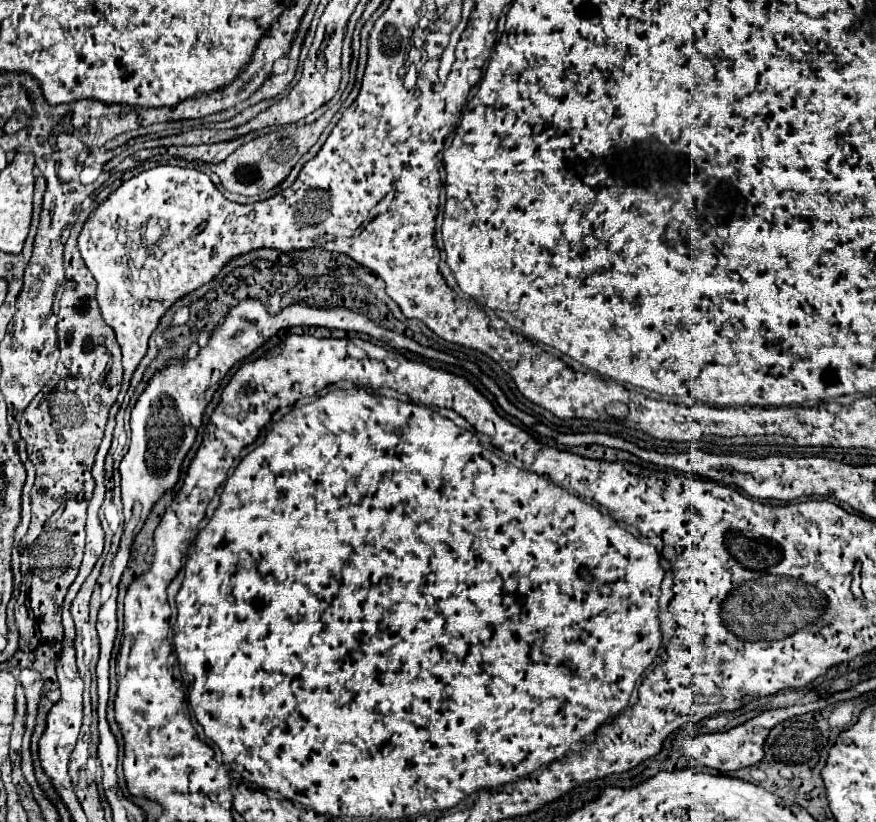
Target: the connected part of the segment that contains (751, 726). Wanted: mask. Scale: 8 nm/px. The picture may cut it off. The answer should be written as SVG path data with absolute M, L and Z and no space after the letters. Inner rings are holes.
M750 719L730 731L724 733L708 733L708 735L698 735L690 741L686 751L704 767L712 767L718 771L736 771L742 767L758 765L764 759L764 741L768 739L768 727L760 723L760 719Z

